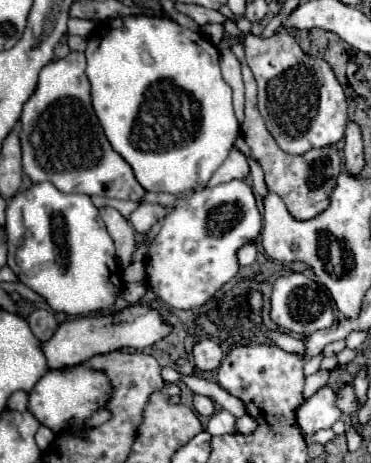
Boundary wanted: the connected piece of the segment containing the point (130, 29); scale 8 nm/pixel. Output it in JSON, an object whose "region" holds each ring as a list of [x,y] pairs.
{"region":[[[125,16],[125,18],[117,18],[117,20],[109,20],[109,22],[101,22],[89,36],[89,44],[85,50],[87,56],[87,78],[91,82],[91,98],[93,98],[93,110],[105,130],[107,140],[111,142],[113,150],[119,152],[133,168],[135,178],[139,180],[139,184],[145,190],[151,192],[171,192],[171,194],[179,194],[185,190],[193,190],[201,184],[205,184],[209,180],[209,176],[223,164],[223,160],[227,158],[237,132],[239,132],[239,124],[237,118],[233,114],[233,104],[231,104],[231,88],[227,86],[227,82],[221,78],[221,70],[219,70],[219,50],[217,46],[207,40],[205,34],[201,32],[193,32],[189,28],[179,26],[177,22],[173,22],[171,18],[161,18],[161,16]]]}

